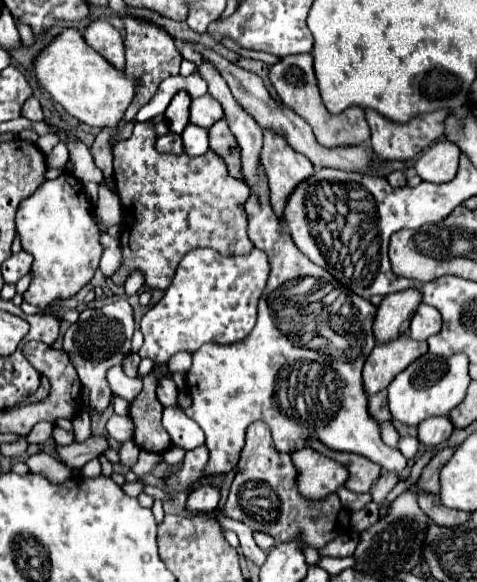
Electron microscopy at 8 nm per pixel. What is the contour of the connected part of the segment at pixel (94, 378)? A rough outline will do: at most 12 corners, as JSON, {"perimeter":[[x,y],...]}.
{"perimeter":[[127,300],[87,308],[63,350],[89,390],[87,412],[111,400],[107,370],[131,352]]}

